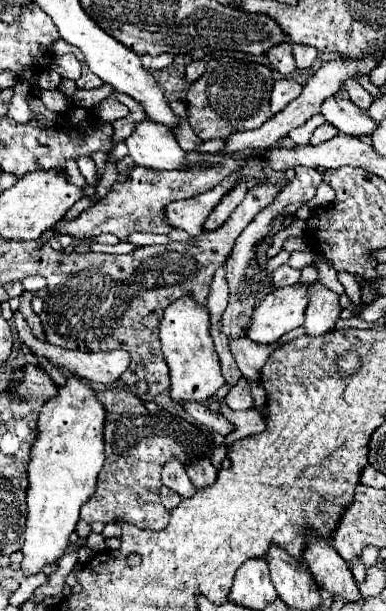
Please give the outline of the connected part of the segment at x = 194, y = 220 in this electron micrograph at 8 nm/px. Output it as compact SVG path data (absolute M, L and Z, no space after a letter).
M231 174L209 192L203 192L195 198L171 202L171 206L167 206L167 220L171 222L173 228L181 228L191 236L199 236L203 232L203 222L207 220L209 212L221 202L221 198L227 192L231 192L237 186L237 180L239 178Z

